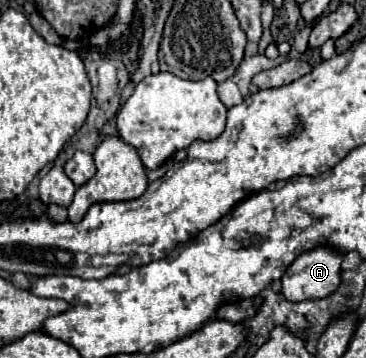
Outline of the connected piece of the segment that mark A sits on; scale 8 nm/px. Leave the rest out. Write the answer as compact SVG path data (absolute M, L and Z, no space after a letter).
M327 244L303 252L283 276L283 296L291 302L301 302L333 294L341 284L343 258L345 254Z

